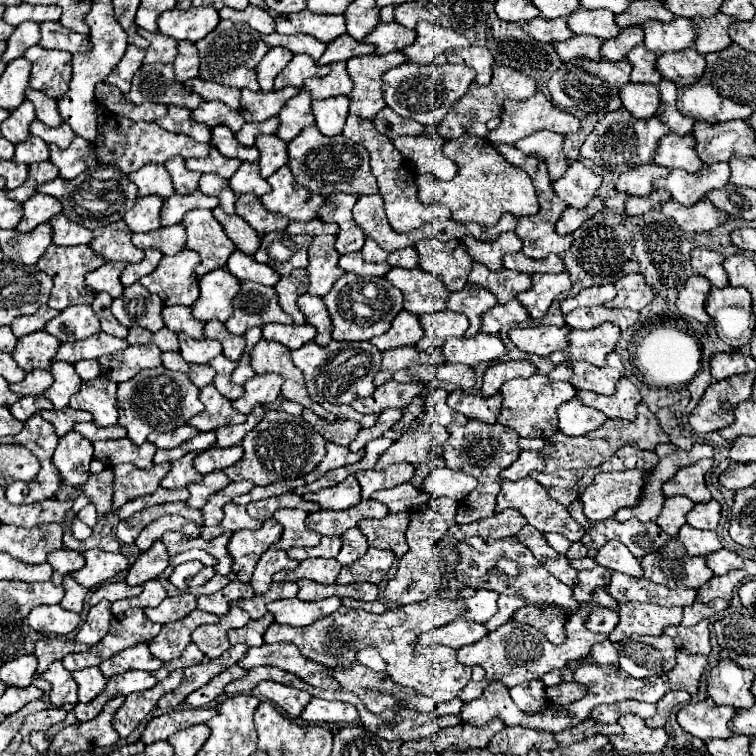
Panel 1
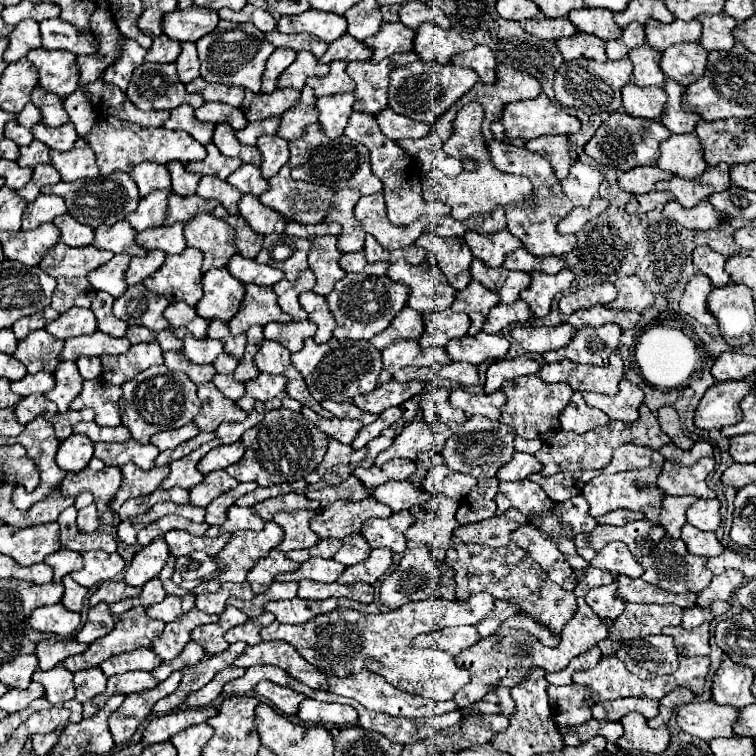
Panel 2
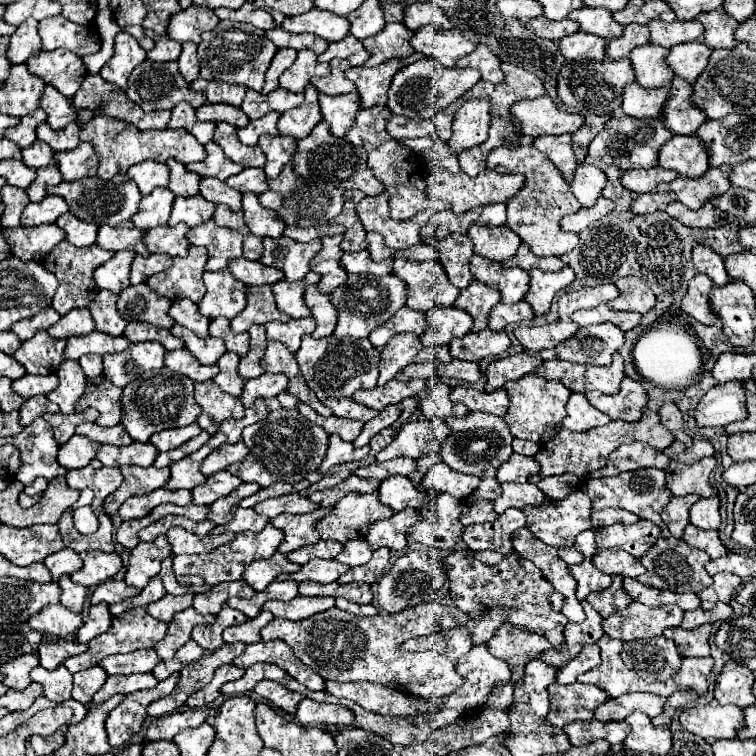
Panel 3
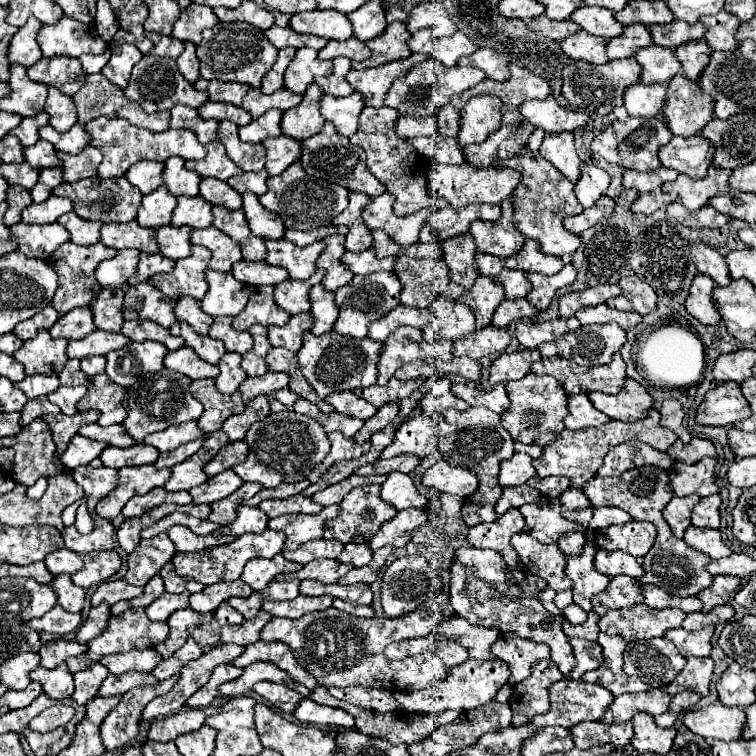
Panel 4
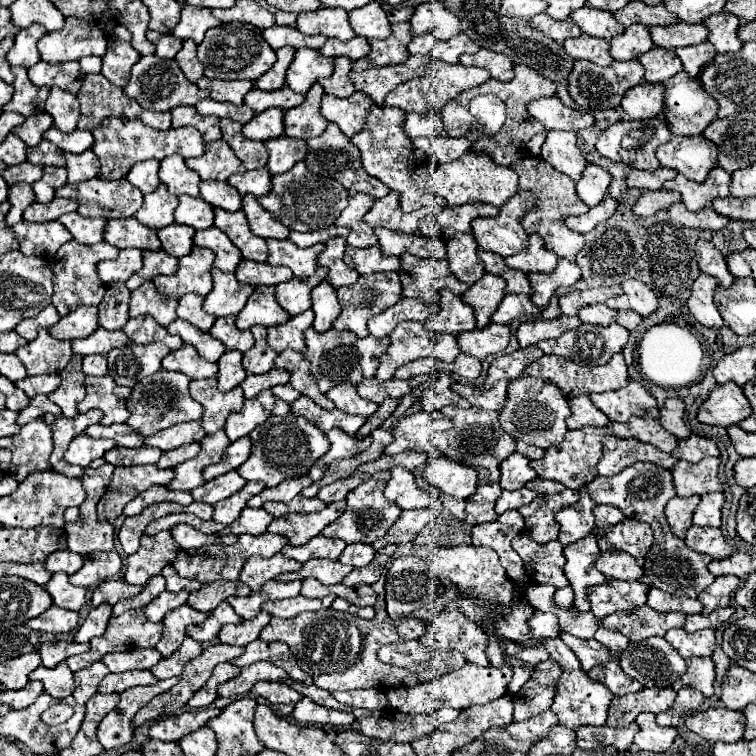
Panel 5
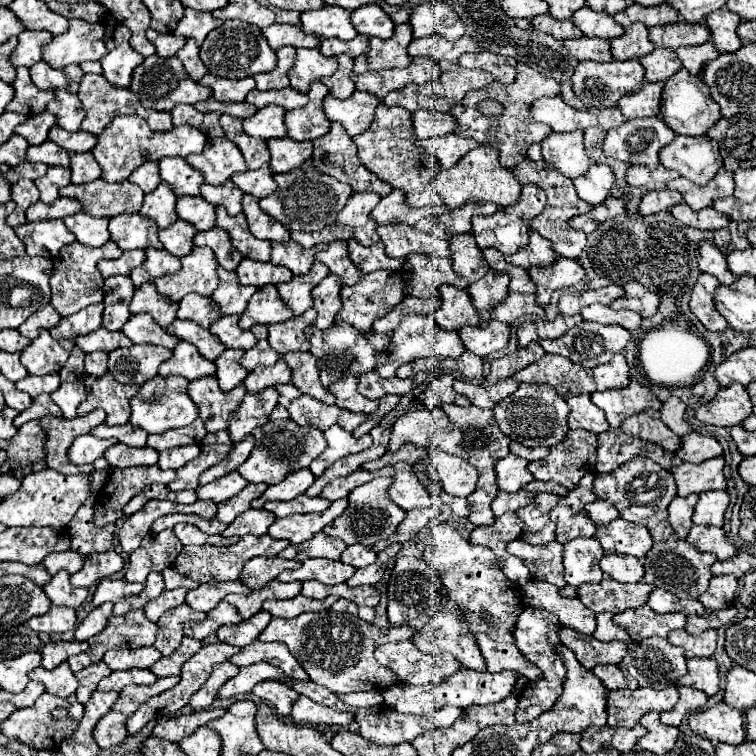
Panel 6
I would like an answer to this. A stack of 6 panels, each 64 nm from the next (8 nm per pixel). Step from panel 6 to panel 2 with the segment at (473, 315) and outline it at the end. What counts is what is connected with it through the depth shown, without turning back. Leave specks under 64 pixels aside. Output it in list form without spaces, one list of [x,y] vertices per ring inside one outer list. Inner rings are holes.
[[[442,310],[442,312],[430,312],[424,314],[424,326],[426,332],[420,338],[420,346],[446,346],[452,338],[462,338],[468,328],[470,320],[464,312],[454,312],[454,310]]]

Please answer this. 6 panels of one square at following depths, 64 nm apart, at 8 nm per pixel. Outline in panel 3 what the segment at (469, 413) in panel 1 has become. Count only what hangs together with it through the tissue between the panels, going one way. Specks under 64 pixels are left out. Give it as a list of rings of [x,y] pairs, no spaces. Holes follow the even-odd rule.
[[[456,386],[450,394],[450,398],[456,402],[466,404],[468,410],[482,410],[494,416],[504,416],[508,410],[508,394],[500,388],[496,392],[478,392],[472,388],[464,388],[464,386]]]

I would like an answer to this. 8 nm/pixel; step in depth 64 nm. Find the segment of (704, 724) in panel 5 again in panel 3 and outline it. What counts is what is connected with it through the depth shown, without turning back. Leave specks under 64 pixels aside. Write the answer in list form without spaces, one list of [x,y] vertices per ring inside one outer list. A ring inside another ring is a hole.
[[[710,702],[706,706],[684,710],[680,714],[680,724],[706,742],[718,738],[736,738],[736,730],[744,724],[744,712],[740,706],[720,706]]]

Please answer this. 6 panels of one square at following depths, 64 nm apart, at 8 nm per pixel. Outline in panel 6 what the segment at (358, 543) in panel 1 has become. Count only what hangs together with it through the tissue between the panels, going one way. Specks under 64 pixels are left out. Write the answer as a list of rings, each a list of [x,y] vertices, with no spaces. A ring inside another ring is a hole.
[[[354,544],[354,546],[348,546],[340,558],[340,562],[344,564],[350,564],[354,568],[366,568],[370,564],[376,562],[376,552],[374,548],[370,546],[360,546],[360,544]]]

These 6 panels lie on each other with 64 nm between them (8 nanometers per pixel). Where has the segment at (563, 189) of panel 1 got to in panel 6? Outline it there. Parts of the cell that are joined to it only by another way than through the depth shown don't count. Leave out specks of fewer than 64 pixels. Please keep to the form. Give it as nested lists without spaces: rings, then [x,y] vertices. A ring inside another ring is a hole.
[[[592,164],[584,176],[578,176],[574,180],[578,196],[592,206],[602,204],[610,196],[612,184],[614,184],[614,174],[606,164]]]

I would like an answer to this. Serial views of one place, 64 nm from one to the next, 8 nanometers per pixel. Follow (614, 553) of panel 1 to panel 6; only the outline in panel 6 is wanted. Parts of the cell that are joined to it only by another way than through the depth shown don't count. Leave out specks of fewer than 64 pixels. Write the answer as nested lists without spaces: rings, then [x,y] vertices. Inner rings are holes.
[[[610,554],[600,560],[600,568],[616,582],[640,582],[644,576],[644,566],[638,558]]]

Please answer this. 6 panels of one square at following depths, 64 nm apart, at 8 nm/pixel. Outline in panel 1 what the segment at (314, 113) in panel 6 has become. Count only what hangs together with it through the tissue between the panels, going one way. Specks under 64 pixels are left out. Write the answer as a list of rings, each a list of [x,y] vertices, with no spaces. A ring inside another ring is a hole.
[[[300,90],[298,96],[288,100],[288,106],[284,106],[282,112],[278,114],[280,116],[280,128],[276,130],[278,138],[290,142],[304,126],[314,124],[310,102],[312,98],[308,90]]]

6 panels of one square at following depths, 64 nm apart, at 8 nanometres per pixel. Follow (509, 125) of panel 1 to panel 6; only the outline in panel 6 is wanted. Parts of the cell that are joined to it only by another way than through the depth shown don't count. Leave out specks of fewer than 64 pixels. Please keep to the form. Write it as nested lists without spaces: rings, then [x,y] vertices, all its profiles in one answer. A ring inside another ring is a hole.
[[[560,96],[536,100],[530,108],[530,114],[536,122],[548,124],[554,132],[586,130],[590,126],[596,126],[598,120],[598,116],[588,110],[576,110],[568,106]]]

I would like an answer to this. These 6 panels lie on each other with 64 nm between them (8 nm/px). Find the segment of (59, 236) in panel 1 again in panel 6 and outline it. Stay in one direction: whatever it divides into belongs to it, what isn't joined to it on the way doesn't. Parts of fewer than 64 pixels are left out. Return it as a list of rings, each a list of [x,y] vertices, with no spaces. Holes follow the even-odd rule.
[[[78,212],[74,216],[64,218],[68,230],[72,230],[80,244],[86,246],[102,246],[110,240],[108,232],[108,220],[110,218],[94,218],[84,212]]]

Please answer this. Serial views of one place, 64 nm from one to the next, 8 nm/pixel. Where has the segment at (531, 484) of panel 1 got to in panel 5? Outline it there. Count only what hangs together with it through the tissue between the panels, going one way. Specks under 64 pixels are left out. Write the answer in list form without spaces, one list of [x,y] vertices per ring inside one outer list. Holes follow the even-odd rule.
[[[520,488],[520,490],[514,490],[514,492],[502,490],[502,496],[496,500],[494,510],[496,510],[496,514],[502,514],[506,510],[518,510],[524,504],[530,504],[534,498],[536,498],[536,492],[528,490],[528,488]]]

